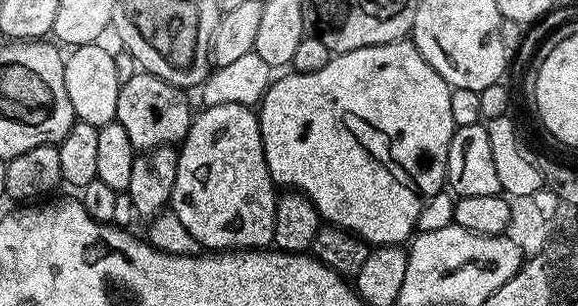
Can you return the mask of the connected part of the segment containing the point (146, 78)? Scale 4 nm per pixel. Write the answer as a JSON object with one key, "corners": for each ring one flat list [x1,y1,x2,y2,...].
{"corners":[[138,71,121,85,116,120,123,131,127,131,134,150,148,151,158,149,160,145,180,146,195,116,194,110,189,110,189,101,185,97,188,96,176,85,144,71]]}

